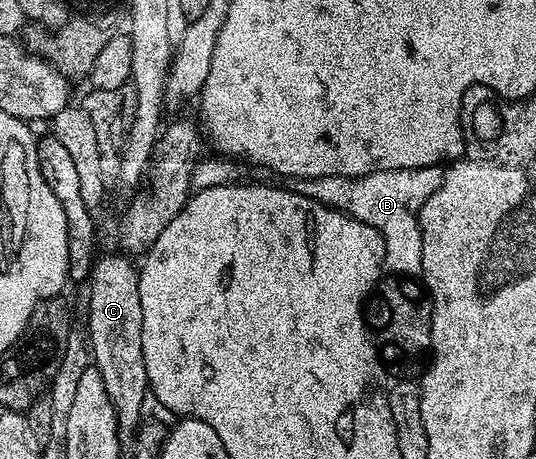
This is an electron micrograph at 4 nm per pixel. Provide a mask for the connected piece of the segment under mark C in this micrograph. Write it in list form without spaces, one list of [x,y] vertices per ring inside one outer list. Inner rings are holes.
[[[121,253],[106,254],[93,263],[88,279],[88,330],[93,365],[100,372],[107,394],[116,410],[118,435],[121,441],[135,436],[142,422],[142,406],[148,398],[148,375],[142,358],[142,306],[138,297],[140,281],[137,267]]]

